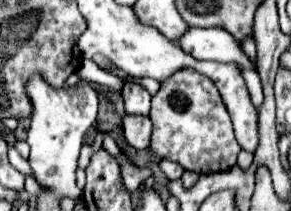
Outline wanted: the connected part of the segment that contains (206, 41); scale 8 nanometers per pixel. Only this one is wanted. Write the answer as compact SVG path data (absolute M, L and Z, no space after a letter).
M189 28L189 32L179 40L179 46L197 60L237 64L247 82L255 108L263 104L263 86L257 72L257 60L251 60L243 52L241 44L229 36L229 32L223 28Z

